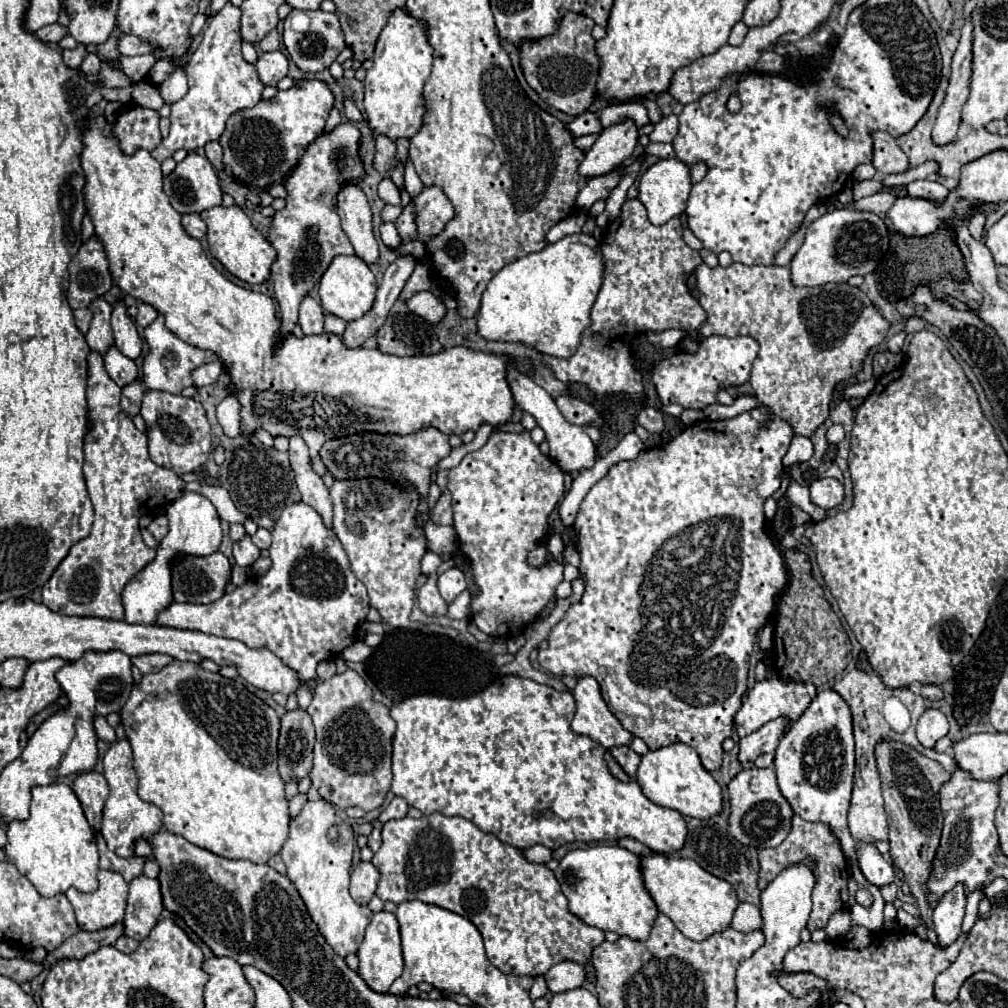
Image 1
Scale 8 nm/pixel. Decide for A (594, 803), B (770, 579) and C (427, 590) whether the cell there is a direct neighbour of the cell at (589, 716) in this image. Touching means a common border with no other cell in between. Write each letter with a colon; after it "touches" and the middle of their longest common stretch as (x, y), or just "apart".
A: touches (580, 733)
B: touches (591, 676)
C: apart

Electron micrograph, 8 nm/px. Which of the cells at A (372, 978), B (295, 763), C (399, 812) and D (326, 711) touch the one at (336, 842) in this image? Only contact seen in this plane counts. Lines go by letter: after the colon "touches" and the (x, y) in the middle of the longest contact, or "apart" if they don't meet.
A: touches (364, 932)
B: apart
C: apart
D: touches (329, 803)

